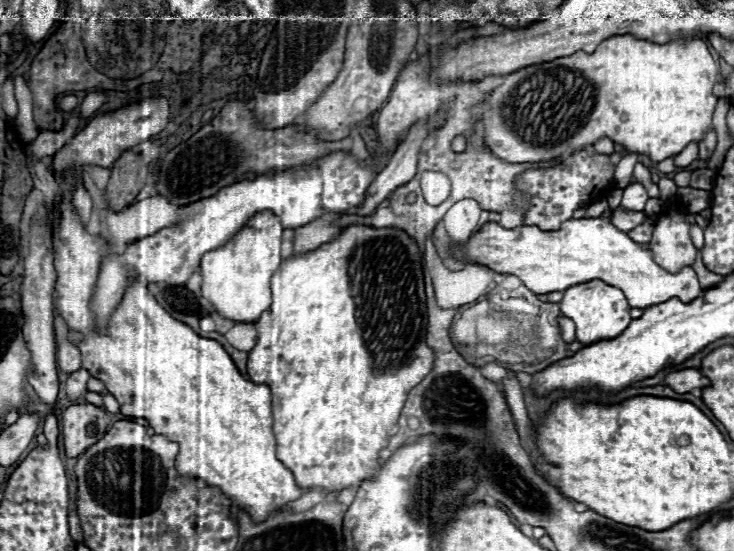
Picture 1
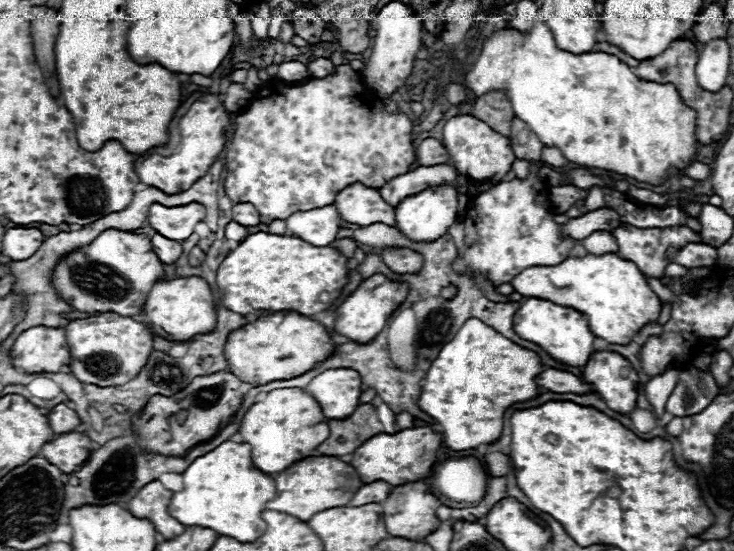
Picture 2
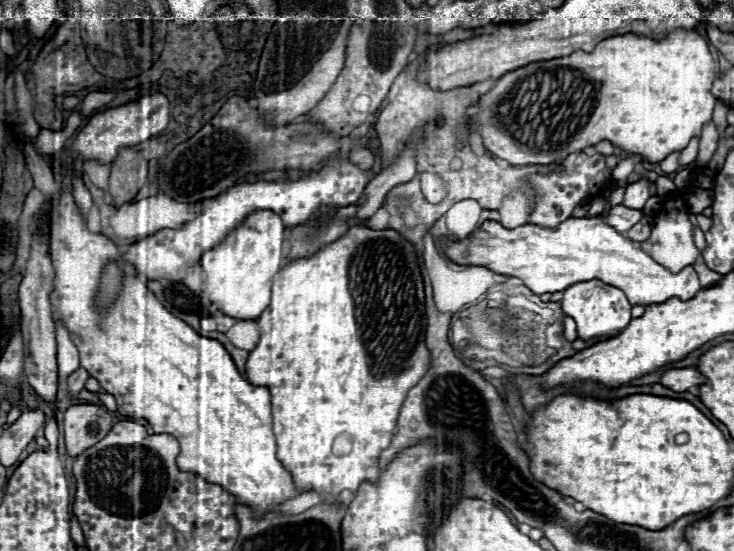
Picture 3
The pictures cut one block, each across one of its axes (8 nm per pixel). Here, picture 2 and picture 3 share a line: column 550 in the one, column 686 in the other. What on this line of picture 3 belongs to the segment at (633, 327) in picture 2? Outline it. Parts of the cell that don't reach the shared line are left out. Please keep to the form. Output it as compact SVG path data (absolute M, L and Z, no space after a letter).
M568 218L556 230L524 224L518 228L504 228L498 222L484 222L466 240L444 244L448 258L458 264L484 266L496 274L520 278L534 294L562 292L572 284L602 280L624 290L632 306L662 304L670 298L692 300L700 292L698 276L692 266L672 274L664 266L656 264L650 254L634 246L634 242L622 236L618 230L602 222L602 218Z

